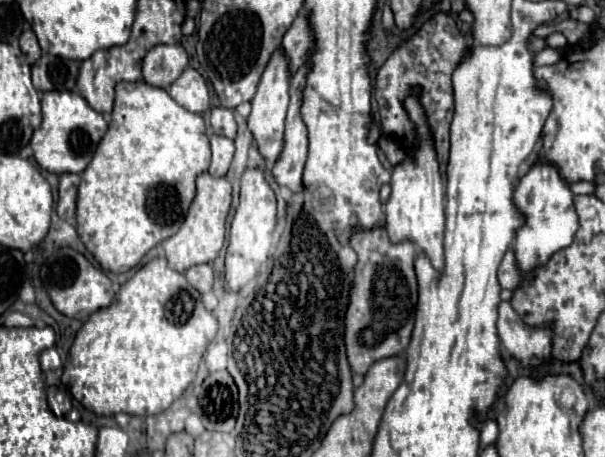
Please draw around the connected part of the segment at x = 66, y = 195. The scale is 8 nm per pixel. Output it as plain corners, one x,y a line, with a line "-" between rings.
62,173
58,183
58,207
56,213
62,219
72,219
76,213
76,193
78,193
80,175
78,173

